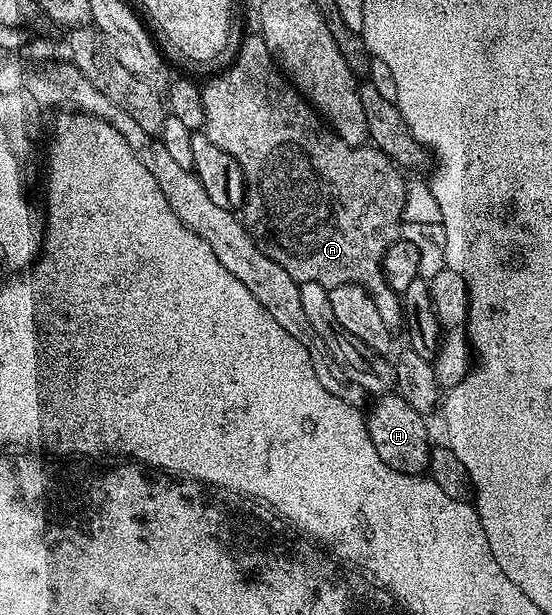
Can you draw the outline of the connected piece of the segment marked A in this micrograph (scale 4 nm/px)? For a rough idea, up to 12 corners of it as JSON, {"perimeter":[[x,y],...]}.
{"perimeter":[[259,32],[203,87],[244,169],[244,229],[295,282],[357,282],[382,255],[401,167],[348,146]]}

